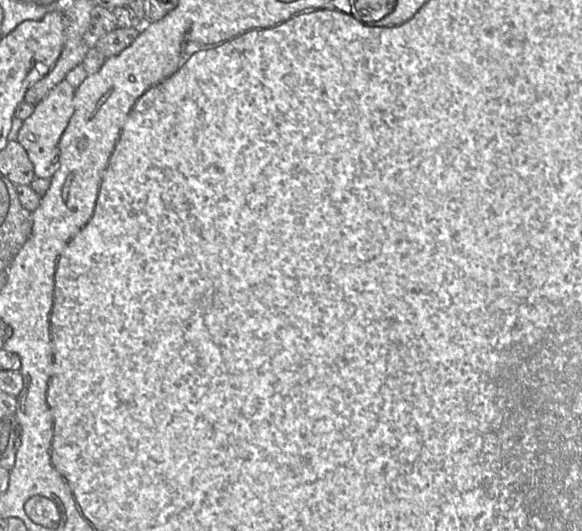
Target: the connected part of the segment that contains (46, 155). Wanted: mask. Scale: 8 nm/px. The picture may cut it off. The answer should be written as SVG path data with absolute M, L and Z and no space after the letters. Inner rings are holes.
M65 79L55 86L46 96L43 98L34 108L33 114L23 121L22 128L18 133L17 141L23 146L26 150L32 164L34 167L35 178L46 178L51 179L56 171L60 167L60 149L59 141L65 131L68 123L74 112L74 87L70 85Z

